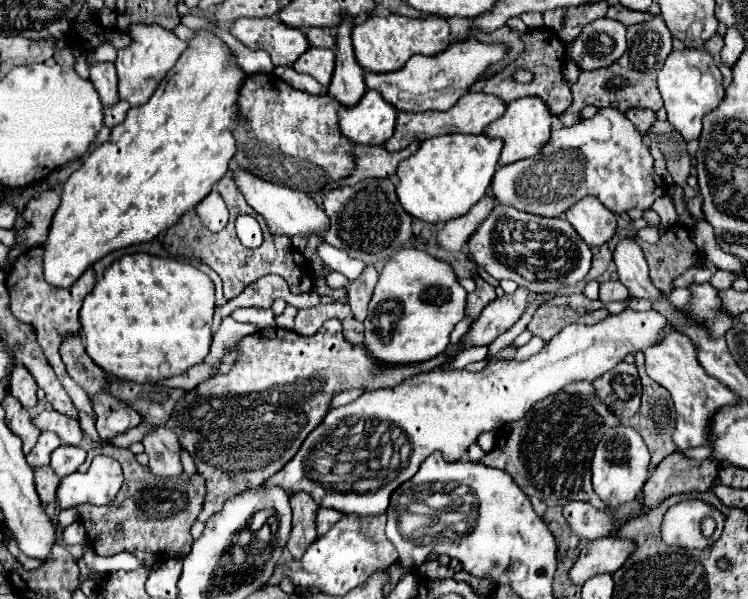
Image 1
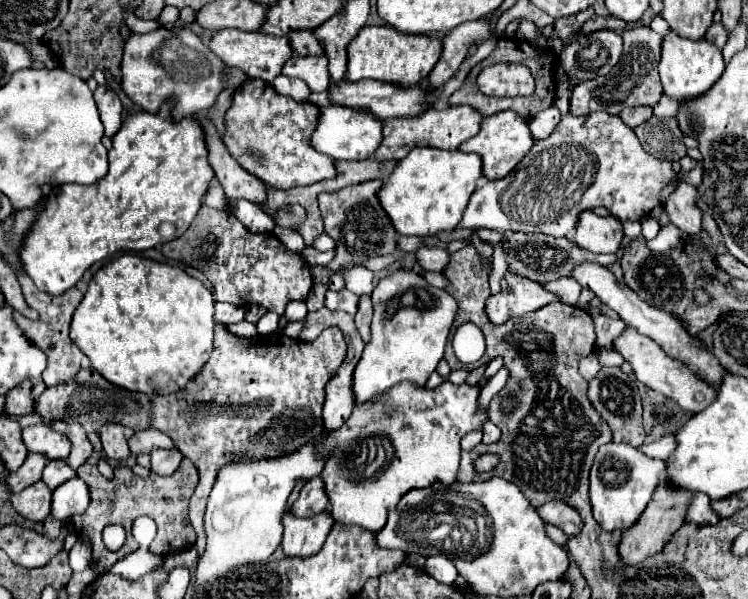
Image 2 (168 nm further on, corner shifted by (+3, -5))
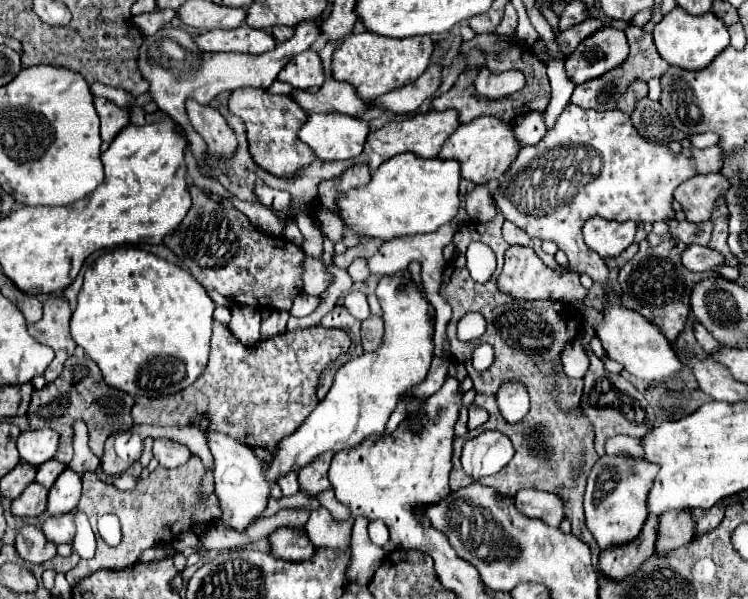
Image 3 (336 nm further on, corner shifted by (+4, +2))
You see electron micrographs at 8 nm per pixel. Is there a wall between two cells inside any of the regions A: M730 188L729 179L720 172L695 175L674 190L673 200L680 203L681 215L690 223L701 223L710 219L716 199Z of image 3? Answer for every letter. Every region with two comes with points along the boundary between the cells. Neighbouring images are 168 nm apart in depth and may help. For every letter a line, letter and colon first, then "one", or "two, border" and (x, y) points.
A: one

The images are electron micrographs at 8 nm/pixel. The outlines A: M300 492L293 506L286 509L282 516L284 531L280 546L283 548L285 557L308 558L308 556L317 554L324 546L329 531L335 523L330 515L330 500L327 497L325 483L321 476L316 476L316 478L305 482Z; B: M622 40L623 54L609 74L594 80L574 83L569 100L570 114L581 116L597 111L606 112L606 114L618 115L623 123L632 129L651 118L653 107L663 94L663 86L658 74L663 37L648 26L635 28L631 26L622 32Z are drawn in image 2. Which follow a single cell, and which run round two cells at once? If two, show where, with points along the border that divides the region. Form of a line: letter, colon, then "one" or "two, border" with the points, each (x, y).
A: two, border (289, 508), (294, 514), (301, 517), (312, 516), (326, 509), (328, 510)
B: two, border (652, 107), (648, 105), (628, 106), (617, 114)

